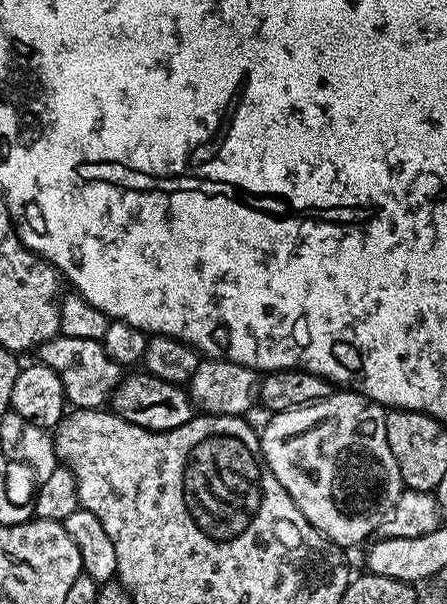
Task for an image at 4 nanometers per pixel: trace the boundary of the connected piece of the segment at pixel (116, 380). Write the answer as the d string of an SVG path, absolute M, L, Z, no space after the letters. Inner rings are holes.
M57 334L53 340L39 345L39 352L39 363L50 366L50 370L54 370L58 374L58 378L62 378L64 395L67 403L73 409L103 409L109 403L112 391L120 385L122 379L121 365L116 364L108 357L103 343L99 340L70 338L63 334Z

